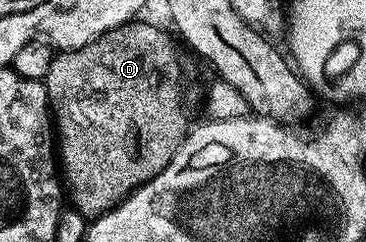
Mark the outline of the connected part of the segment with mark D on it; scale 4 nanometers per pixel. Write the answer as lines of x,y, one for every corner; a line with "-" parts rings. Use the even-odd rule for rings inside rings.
140,22
124,23
112,31
102,33
94,41
90,41
90,45
82,45
82,49
53,54
50,69
42,80
44,88
48,90
50,111
54,116
54,131
58,136
58,163
62,168
62,183
66,188
67,198
68,195
72,198
71,206
89,221
105,215
112,207
117,207
126,196
137,191
146,181
150,181
158,173
162,173
162,169
166,169
166,165
170,165
174,153
178,153
182,141
188,136
190,130
188,111
184,108
184,59
180,56
179,49
176,48
177,40
152,23
-
160,103
172,103
172,124
168,124
167,113
159,111

